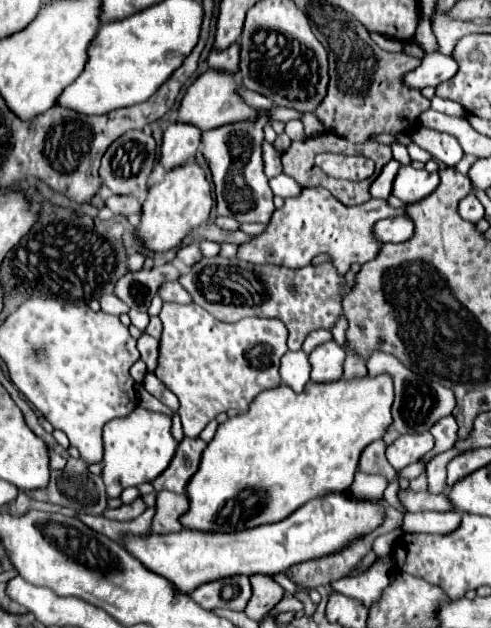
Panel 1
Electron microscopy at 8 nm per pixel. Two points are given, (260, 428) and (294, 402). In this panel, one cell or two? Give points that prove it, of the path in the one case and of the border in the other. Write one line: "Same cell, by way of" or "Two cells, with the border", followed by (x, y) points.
Same cell, by way of (279, 421)

